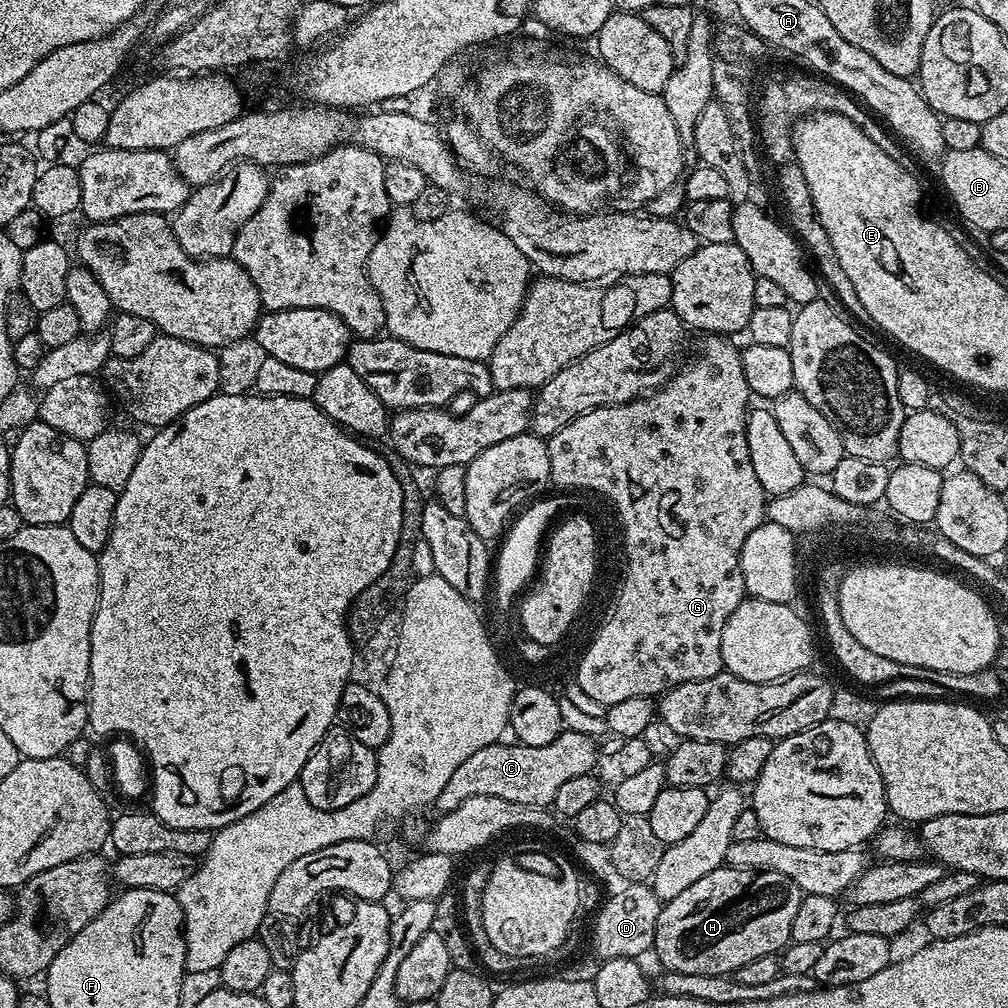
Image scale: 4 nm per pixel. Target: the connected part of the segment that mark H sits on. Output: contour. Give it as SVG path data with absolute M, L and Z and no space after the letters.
M721 866L706 878L698 878L694 886L689 886L678 894L678 898L667 901L658 914L654 955L660 959L660 968L678 974L722 974L731 976L746 962L754 958L777 955L788 947L792 938L794 917L802 893L790 878L773 872L755 872Z

